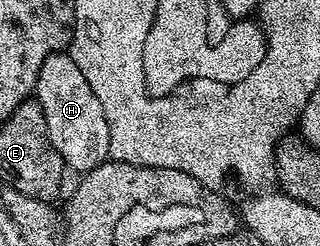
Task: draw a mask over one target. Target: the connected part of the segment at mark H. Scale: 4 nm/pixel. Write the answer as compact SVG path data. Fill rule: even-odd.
M70 53L51 54L45 64L41 64L33 98L41 104L41 112L45 112L49 140L53 148L57 148L64 167L71 169L72 166L78 172L86 172L108 161L111 129L105 120L105 112L101 112L101 100L93 96L89 80L85 80Z

